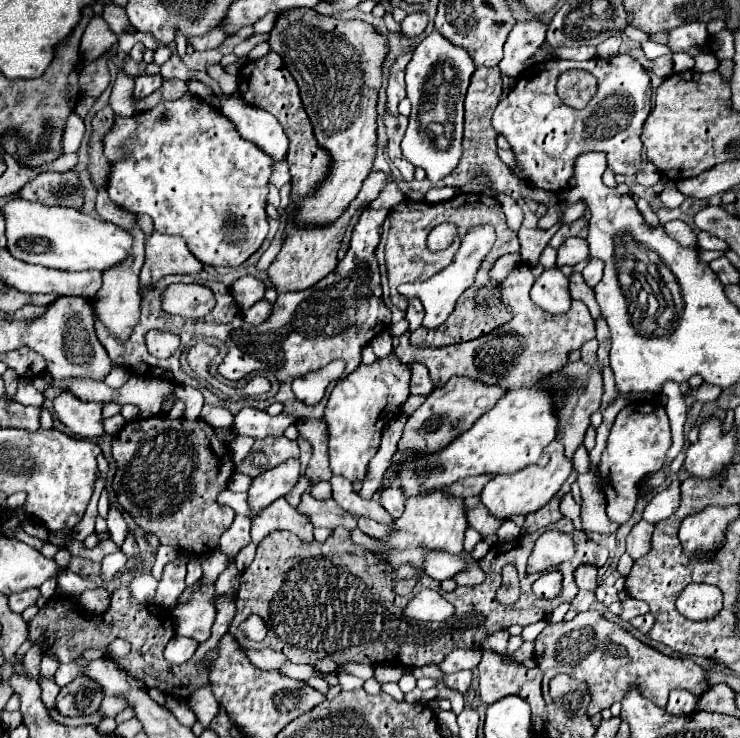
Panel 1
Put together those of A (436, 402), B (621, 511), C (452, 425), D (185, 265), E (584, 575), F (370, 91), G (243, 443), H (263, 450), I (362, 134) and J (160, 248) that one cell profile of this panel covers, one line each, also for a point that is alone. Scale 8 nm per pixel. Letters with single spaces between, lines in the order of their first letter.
A C
B
D J
E
F I
G
H

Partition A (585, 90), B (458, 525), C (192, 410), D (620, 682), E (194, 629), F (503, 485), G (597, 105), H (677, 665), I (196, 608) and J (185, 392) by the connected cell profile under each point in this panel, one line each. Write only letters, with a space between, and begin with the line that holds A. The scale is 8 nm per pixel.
A
B
C J
D H
E I
F
G

